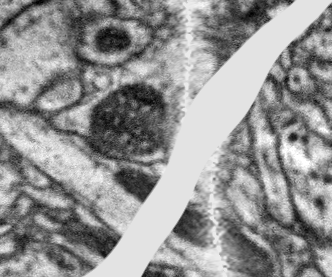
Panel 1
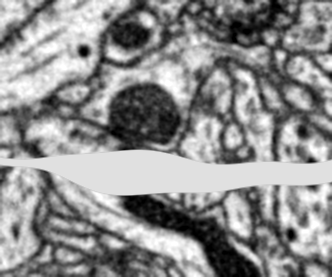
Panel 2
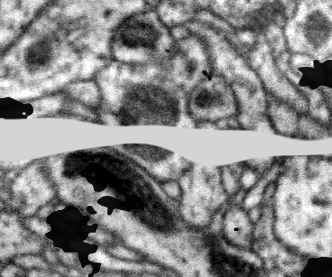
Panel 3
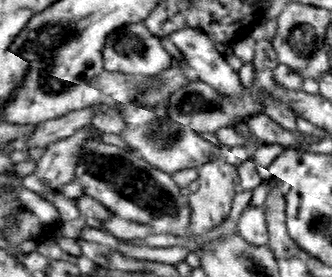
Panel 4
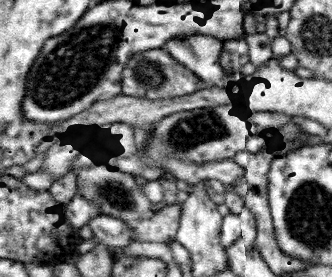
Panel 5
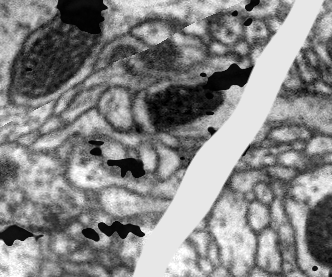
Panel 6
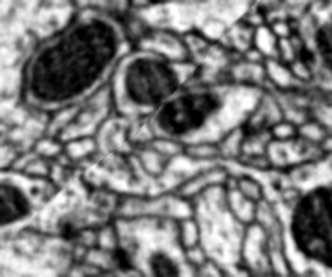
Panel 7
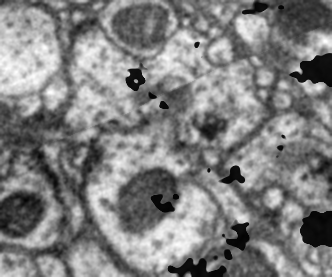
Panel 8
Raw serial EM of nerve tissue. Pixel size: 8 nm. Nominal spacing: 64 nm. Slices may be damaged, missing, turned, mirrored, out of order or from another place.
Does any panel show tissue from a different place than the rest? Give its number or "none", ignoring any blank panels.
8

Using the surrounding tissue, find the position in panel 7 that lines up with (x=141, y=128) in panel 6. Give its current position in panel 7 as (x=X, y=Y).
(x=156, y=136)

